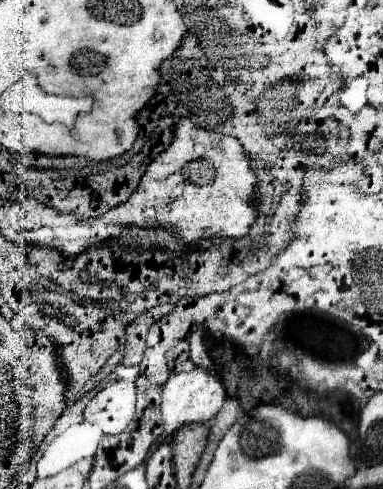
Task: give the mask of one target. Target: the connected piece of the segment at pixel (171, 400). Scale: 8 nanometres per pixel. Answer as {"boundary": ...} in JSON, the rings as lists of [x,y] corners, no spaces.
{"boundary":[[[192,368],[190,372],[178,372],[170,376],[162,392],[162,418],[166,434],[172,434],[186,424],[208,422],[218,414],[224,400],[226,400],[226,390],[222,382],[216,376],[208,374],[204,368]]]}

